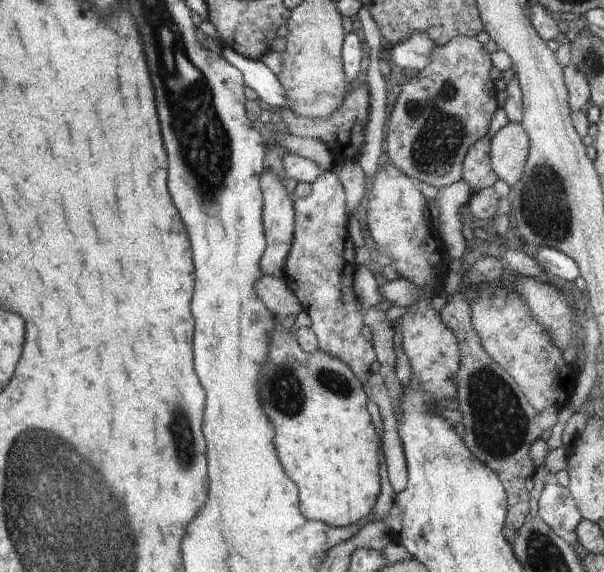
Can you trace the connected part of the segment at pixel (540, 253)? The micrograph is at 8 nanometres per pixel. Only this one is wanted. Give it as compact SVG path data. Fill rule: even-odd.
M538 246L533 253L533 259L550 277L562 277L566 281L575 281L579 275L578 264L565 253L557 249Z

